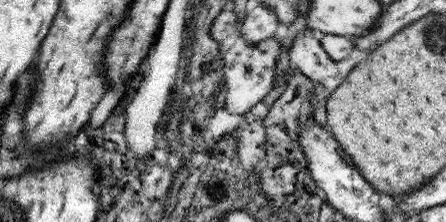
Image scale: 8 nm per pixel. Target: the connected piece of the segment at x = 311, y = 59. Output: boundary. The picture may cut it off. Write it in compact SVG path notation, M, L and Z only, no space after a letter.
M299 34L295 40L291 40L291 44L287 51L290 53L290 62L313 82L325 81L339 73L335 61L323 49L317 34Z

